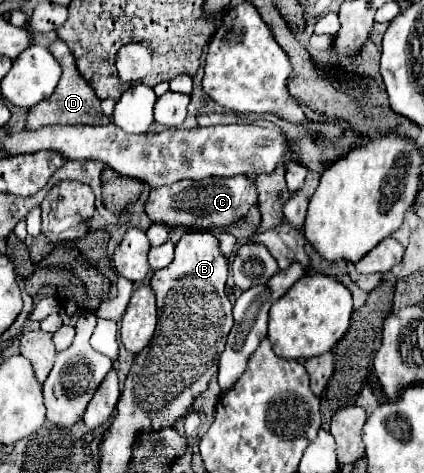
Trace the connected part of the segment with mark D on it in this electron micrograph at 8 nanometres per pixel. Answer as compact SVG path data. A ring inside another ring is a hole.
M61 40L53 42L51 44L51 54L57 58L57 62L61 64L63 68L63 76L59 80L59 86L55 88L53 96L49 96L45 102L37 104L37 108L31 108L29 110L29 116L27 116L27 124L25 128L27 130L35 130L35 128L41 128L41 126L53 126L53 124L109 124L111 120L101 112L101 100L97 98L97 94L93 92L93 88L85 82L85 78L79 76L77 68L75 68L75 60L69 52L69 48L65 44L61 44Z

